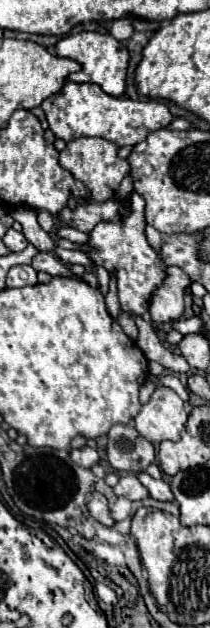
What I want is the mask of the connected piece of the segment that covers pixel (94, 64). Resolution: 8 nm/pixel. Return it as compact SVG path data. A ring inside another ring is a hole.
M79 32L65 36L55 46L57 56L71 58L81 64L81 72L75 72L69 76L71 82L93 82L99 84L107 94L111 96L123 96L127 88L127 68L129 68L129 50L125 44L115 40L111 34L99 34L99 32Z

